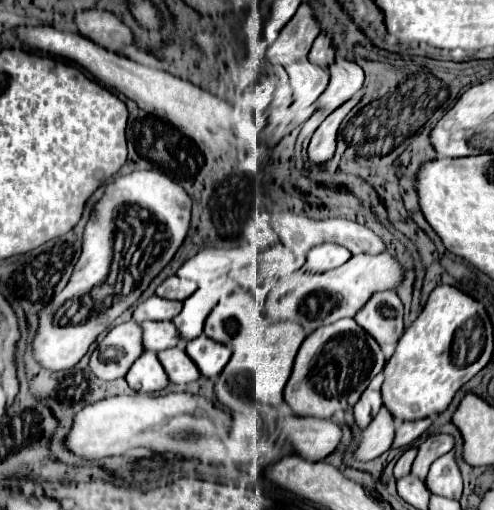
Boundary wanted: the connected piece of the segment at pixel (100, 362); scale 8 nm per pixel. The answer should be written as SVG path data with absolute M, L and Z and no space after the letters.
M128 321L122 325L116 325L108 331L108 335L98 343L98 349L92 353L90 367L94 375L100 375L100 379L118 379L128 373L132 363L144 353L142 347L142 327L136 321Z

